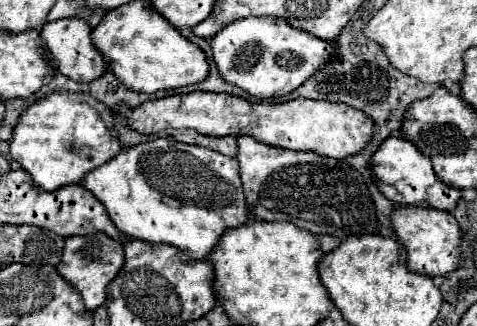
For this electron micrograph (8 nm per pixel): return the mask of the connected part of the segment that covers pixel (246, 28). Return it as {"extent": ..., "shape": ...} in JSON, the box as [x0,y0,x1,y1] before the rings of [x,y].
{"extent":[209,17,335,99],"shape":[[[245,17],[241,21],[233,21],[213,35],[209,45],[221,77],[257,99],[283,97],[291,93],[335,55],[333,43],[293,29],[287,21],[273,17]]]}

